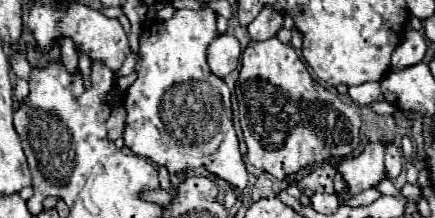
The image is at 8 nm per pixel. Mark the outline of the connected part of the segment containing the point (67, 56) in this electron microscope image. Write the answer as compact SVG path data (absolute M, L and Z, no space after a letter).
M60 39L60 51L62 51L62 63L68 73L78 71L78 55L74 49L74 43L70 39Z

